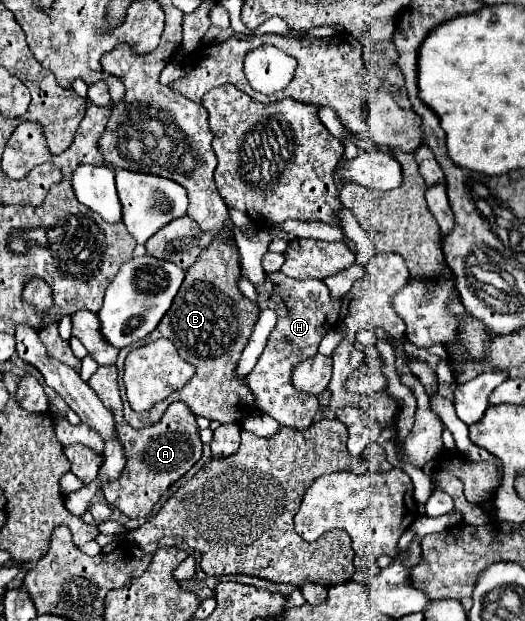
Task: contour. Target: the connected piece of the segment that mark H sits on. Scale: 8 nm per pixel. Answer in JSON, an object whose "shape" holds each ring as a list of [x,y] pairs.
{"shape":[[[281,271],[267,273],[265,281],[257,285],[255,289],[257,289],[255,305],[259,307],[259,311],[273,309],[277,313],[277,325],[271,331],[267,345],[261,357],[257,359],[253,371],[245,379],[247,387],[251,389],[259,411],[273,417],[279,425],[303,431],[313,423],[319,403],[317,403],[317,397],[299,393],[291,385],[291,369],[297,363],[317,355],[317,347],[321,339],[337,325],[341,299],[331,297],[327,285],[321,279],[297,281],[297,279],[287,277]]]}

